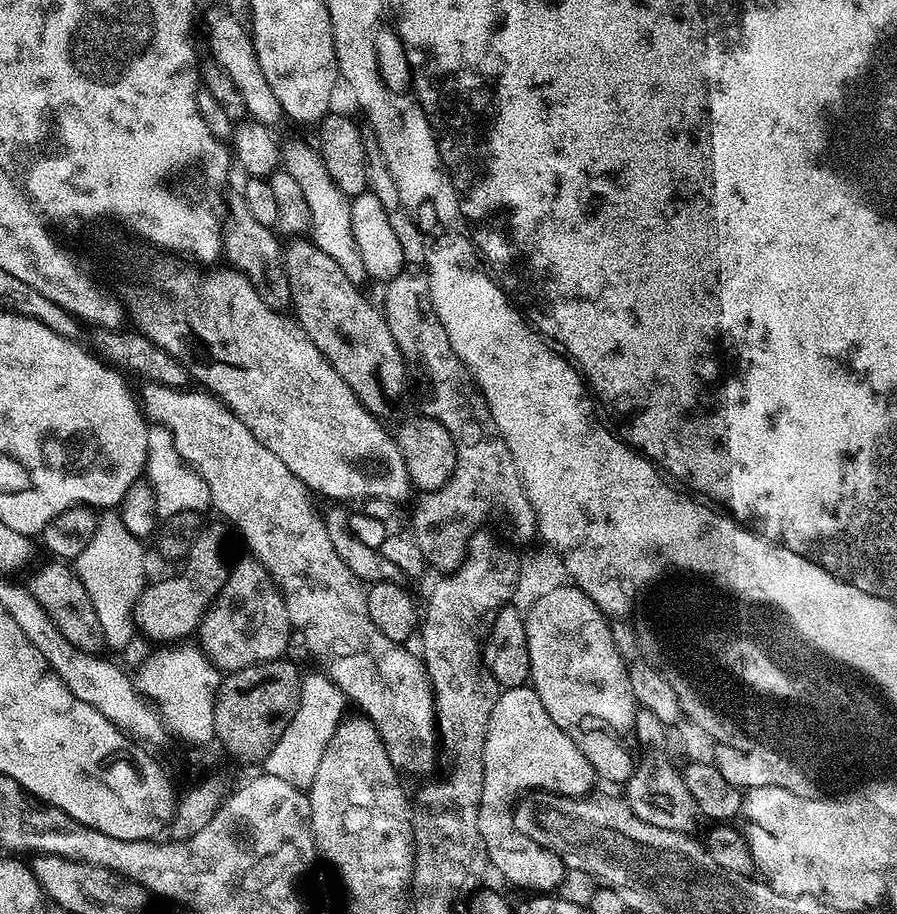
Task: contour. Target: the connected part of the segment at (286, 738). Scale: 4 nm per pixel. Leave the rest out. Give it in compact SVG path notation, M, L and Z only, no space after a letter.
M323 671L320 672L306 672L301 677L303 684L299 706L296 707L281 738L262 762L265 775L280 778L301 790L311 788L314 777L318 774L322 755L333 737L334 730L345 715L344 706L348 704L344 692L333 683L331 677Z

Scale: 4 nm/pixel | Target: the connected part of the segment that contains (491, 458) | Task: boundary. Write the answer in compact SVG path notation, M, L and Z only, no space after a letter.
M403 270L393 280L387 281L384 292L384 304L382 311L386 322L390 326L390 334L394 334L394 342L398 350L404 356L404 362L408 365L414 388L420 391L419 411L437 420L442 426L446 426L448 433L454 438L456 447L456 465L450 474L450 478L437 492L423 493L412 512L410 529L418 546L421 547L427 563L432 568L444 568L440 570L451 570L460 567L470 552L468 539L483 526L487 520L495 516L505 516L512 532L528 544L532 539L537 539L538 529L536 526L536 515L534 506L530 506L530 498L524 489L524 483L520 477L518 466L490 414L487 402L480 393L480 387L474 383L468 367L460 361L454 346L450 346L450 338L446 338L445 330L440 321L435 320L435 310L430 298L430 286L428 285L427 271L410 272Z

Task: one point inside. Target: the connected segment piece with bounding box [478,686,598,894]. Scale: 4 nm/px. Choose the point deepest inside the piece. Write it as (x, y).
(526, 751)

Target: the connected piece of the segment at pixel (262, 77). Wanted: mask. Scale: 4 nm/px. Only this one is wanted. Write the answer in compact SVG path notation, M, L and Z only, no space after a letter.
M228 8L203 9L202 24L208 27L208 48L212 51L211 63L221 68L238 86L238 94L242 94L242 102L246 102L246 110L251 119L260 124L276 126L279 120L285 119L278 98L274 98L274 90L270 90L270 82L266 82L266 74L258 66L258 58L254 54L252 38L247 27L240 25L240 20Z

